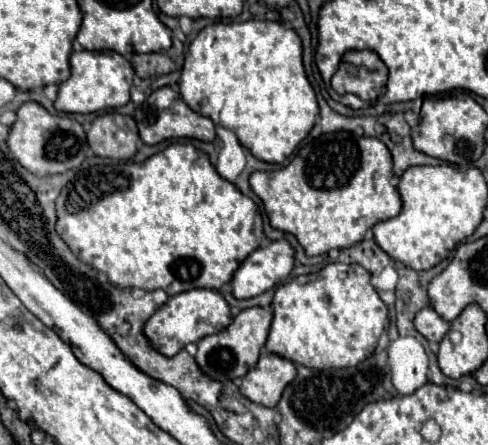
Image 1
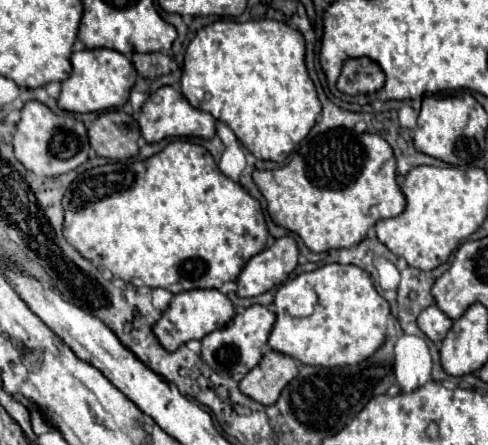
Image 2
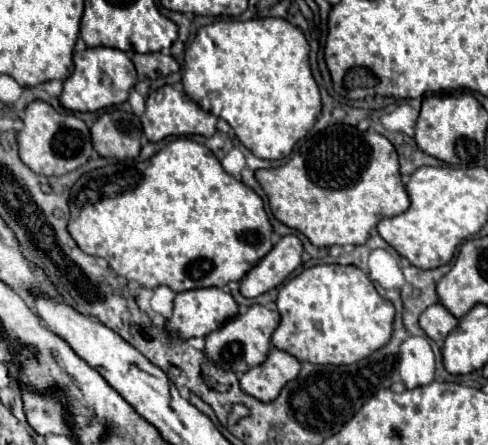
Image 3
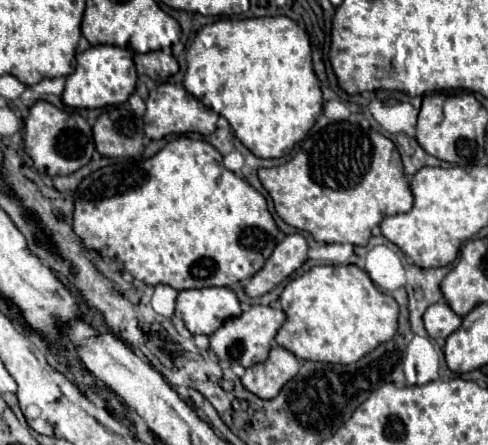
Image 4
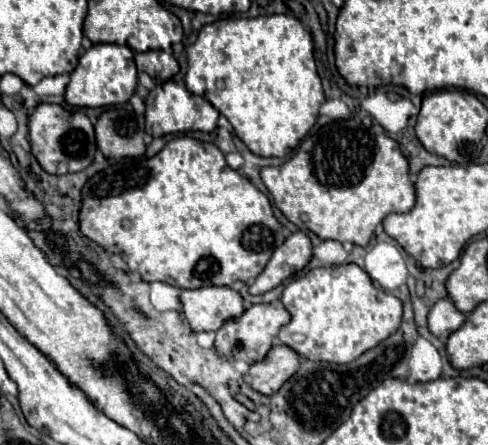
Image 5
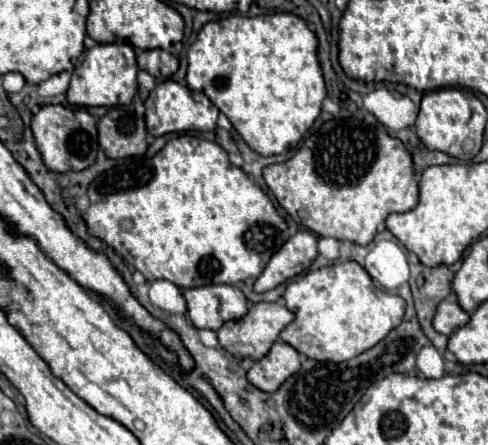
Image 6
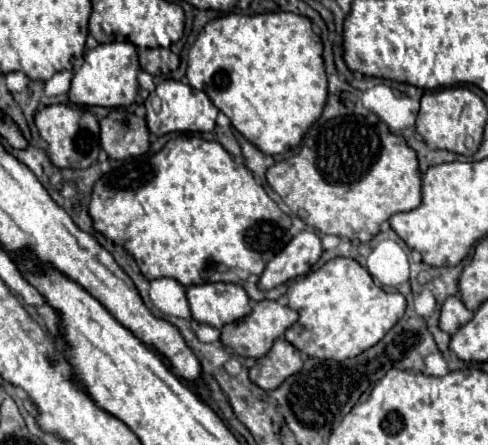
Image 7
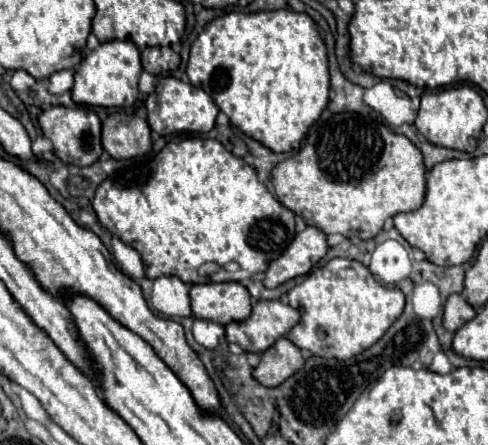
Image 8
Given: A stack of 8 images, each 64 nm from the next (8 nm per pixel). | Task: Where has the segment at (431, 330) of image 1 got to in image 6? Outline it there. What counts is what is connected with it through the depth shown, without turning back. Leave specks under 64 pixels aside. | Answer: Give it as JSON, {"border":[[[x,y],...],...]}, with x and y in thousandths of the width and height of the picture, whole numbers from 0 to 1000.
{"border":[[[914,670],[898,683],[893,706],[885,715],[885,733],[889,733],[893,746],[902,746],[910,755],[922,755],[943,733],[951,733],[959,724],[959,715],[963,715],[963,706],[951,701],[930,670]]]}

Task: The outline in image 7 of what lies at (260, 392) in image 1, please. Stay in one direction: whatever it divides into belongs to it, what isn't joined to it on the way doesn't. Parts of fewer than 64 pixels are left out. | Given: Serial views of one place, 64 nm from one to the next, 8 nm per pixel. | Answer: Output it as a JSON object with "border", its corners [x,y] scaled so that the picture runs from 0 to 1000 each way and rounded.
{"border":[[[570,760],[553,791],[525,809],[525,822],[512,827],[512,854],[537,876],[570,872],[590,845],[607,840],[619,827],[619,796],[590,773],[582,760]]]}

